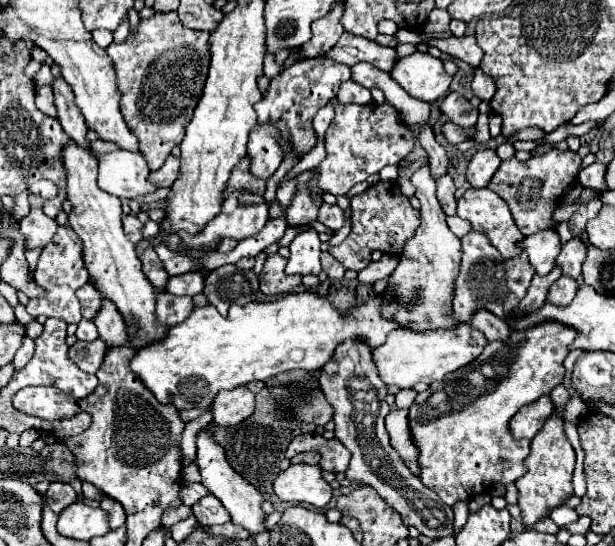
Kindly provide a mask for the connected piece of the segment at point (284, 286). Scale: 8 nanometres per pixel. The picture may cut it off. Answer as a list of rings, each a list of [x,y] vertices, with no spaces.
[[[279,253],[267,257],[265,267],[261,271],[261,291],[265,295],[269,297],[285,295],[285,293],[291,293],[301,283],[299,275],[285,273],[285,265],[287,265],[287,259],[283,259]]]

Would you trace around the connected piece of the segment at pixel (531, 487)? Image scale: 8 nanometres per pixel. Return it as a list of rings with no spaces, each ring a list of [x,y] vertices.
[[[553,413],[543,429],[531,441],[531,453],[525,461],[527,475],[515,481],[519,489],[519,507],[521,507],[521,523],[531,529],[537,521],[549,517],[551,509],[561,507],[573,495],[573,469],[575,469],[575,451],[569,439],[563,433],[563,419],[561,415]]]

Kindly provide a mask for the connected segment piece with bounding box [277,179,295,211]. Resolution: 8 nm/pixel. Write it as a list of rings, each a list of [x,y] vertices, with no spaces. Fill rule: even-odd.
[[[291,179],[291,181],[287,181],[287,183],[283,183],[279,189],[277,189],[277,199],[281,201],[281,207],[283,207],[283,211],[287,209],[287,201],[291,199],[291,193],[295,191],[295,181]]]

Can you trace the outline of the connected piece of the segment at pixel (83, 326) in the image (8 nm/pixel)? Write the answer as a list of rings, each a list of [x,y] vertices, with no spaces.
[[[81,319],[75,335],[77,335],[77,339],[81,339],[81,341],[95,341],[95,339],[99,337],[95,323],[93,323],[93,321],[85,321],[85,319]]]

